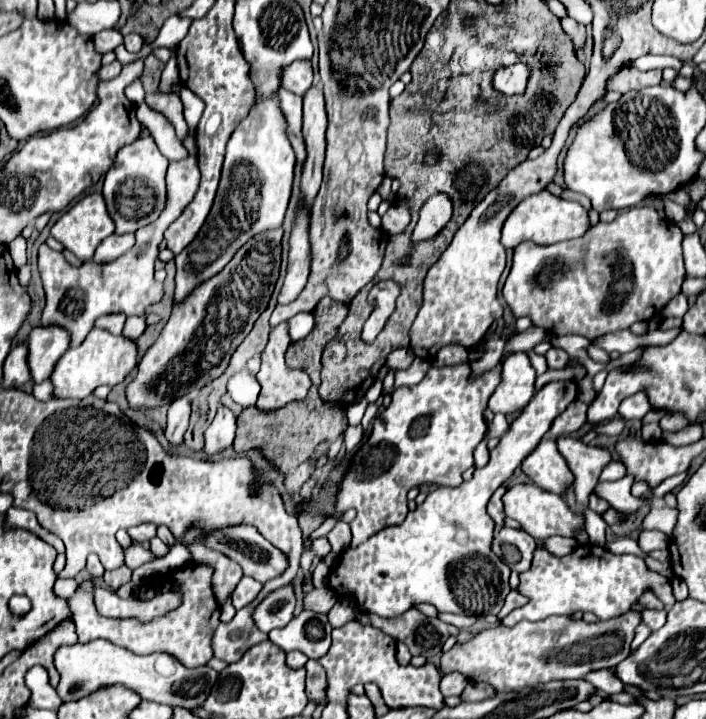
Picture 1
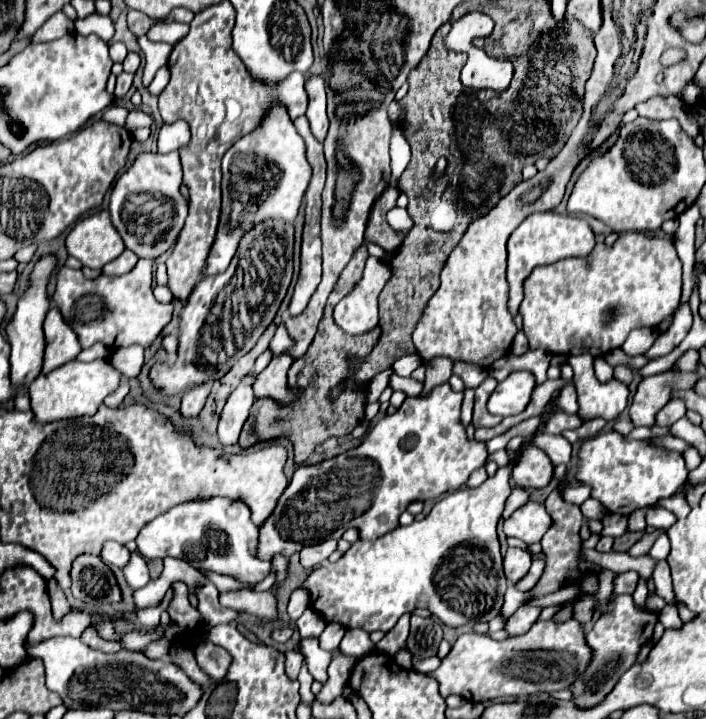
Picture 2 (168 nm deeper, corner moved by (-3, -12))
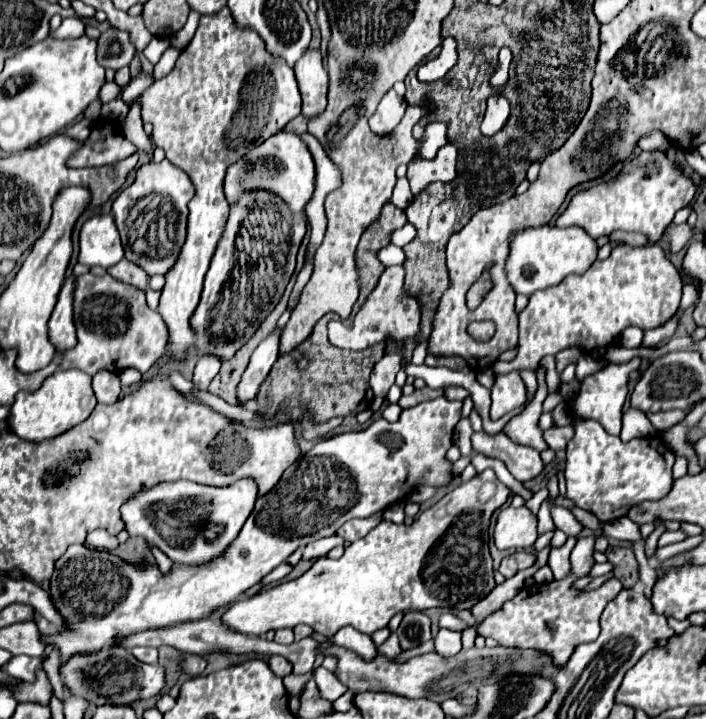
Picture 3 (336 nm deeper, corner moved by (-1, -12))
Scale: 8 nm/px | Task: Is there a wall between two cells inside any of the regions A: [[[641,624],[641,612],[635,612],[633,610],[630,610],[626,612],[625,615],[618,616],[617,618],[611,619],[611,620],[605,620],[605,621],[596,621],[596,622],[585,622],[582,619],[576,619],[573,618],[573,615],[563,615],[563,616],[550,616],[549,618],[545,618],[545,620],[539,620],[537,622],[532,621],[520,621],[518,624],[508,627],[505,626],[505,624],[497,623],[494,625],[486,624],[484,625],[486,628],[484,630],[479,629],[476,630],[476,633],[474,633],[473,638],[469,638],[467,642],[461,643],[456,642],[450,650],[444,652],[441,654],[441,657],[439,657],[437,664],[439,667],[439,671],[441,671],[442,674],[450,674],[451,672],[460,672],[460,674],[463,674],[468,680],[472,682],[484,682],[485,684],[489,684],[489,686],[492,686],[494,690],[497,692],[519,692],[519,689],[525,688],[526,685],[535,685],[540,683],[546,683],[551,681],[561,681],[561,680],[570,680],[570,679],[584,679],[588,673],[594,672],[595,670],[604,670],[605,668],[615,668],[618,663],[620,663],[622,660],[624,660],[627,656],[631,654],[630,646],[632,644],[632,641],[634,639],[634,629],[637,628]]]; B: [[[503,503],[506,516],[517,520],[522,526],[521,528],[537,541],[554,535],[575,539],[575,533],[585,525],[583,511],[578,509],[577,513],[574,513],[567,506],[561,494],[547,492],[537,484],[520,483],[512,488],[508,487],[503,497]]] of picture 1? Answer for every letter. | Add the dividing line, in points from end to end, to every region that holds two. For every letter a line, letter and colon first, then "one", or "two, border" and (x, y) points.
A: one
B: one

